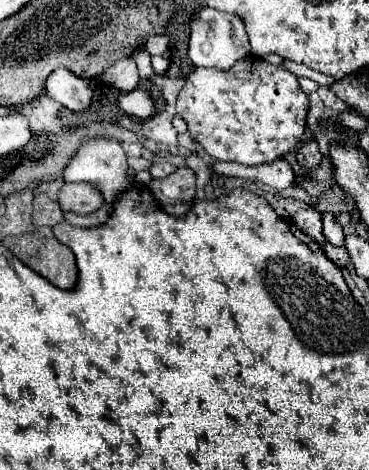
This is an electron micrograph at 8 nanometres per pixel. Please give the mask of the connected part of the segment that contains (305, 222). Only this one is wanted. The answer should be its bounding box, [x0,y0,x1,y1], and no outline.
[291,208,327,244]

